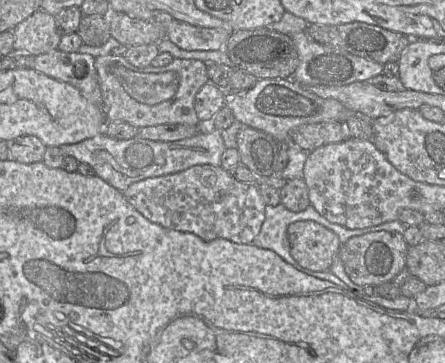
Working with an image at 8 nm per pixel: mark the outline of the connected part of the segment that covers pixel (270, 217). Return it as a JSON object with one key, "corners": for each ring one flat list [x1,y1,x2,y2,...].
{"corners":[[280,203,277,206,266,205,265,220,259,234,252,241,252,244,260,248,273,250,287,263,303,272,305,268,301,266,289,252,287,236,287,227,291,223,301,220,313,220,330,229,338,236,340,245,343,245,352,237,362,236,373,232,391,231,398,232,402,235,408,227,396,220,368,228,348,229,328,221,320,215,311,204,301,212,292,212]]}

